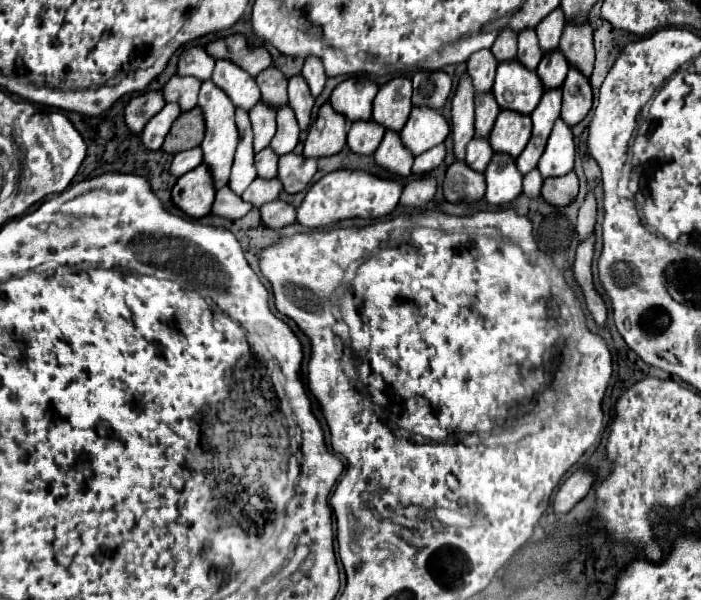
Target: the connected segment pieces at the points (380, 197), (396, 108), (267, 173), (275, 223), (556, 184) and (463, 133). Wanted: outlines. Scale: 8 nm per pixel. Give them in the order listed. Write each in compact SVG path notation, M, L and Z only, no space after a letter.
M337 170L323 176L315 182L309 192L305 194L301 206L297 208L297 222L307 228L325 228L341 220L351 218L383 218L393 212L399 202L403 186L395 180L381 180L371 176L369 172L351 172L351 170Z
M393 78L375 96L373 120L385 130L401 132L411 114L411 80Z
M271 148L261 150L259 154L255 154L255 168L257 168L257 176L263 180L275 178L275 162L279 160L277 154L271 154Z
M283 200L267 202L267 206L261 208L261 220L271 230L289 226L295 222L295 208Z
M571 172L563 178L551 178L551 180L547 178L543 182L541 196L547 204L563 208L563 206L569 206L575 200L577 190L579 190L579 180L577 180L575 172Z
M465 74L451 100L451 136L455 160L465 160L465 148L469 140L473 140L473 98L475 94L471 94L471 78Z

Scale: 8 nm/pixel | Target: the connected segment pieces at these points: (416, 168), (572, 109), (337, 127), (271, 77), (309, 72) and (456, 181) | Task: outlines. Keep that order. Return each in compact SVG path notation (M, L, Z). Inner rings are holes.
M439 144L439 146L435 146L435 150L429 150L427 154L421 154L419 158L415 158L411 172L417 176L427 174L427 172L435 170L443 162L443 158L445 158L445 146Z
M569 70L563 86L563 108L561 108L561 120L567 126L575 126L579 124L587 112L591 110L593 104L593 94L591 94L591 86L589 80L583 78L583 74L579 74L577 70Z
M325 102L321 106L319 116L325 120L325 124L321 130L317 130L317 128L309 130L307 140L305 140L305 148L303 148L305 158L333 156L345 148L347 120L341 114L335 114L335 110L331 110L329 102Z
M267 68L263 70L263 74L259 74L257 78L259 90L261 90L261 98L267 106L271 108L281 108L287 104L287 80L283 78L283 74L279 74L277 68Z
M307 58L307 62L303 64L301 76L305 78L311 96L317 98L325 86L325 80L327 80L327 76L323 74L323 64L319 62L319 58Z
M455 162L447 168L443 180L443 196L451 204L475 204L485 196L485 178L475 174L475 170L469 170L465 162Z

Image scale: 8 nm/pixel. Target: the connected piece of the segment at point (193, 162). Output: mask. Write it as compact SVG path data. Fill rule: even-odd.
M199 148L179 152L179 154L173 156L173 162L171 162L171 170L169 170L169 174L175 176L175 178L179 178L179 176L187 174L189 170L197 168L201 162L203 162L203 158L201 158L201 154L199 154Z

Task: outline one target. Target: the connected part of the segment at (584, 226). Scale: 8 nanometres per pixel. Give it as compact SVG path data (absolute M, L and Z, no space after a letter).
M589 192L581 210L579 210L579 220L577 220L577 234L579 240L585 240L593 234L593 226L595 226L595 216L597 216L597 206L595 206L595 196Z

